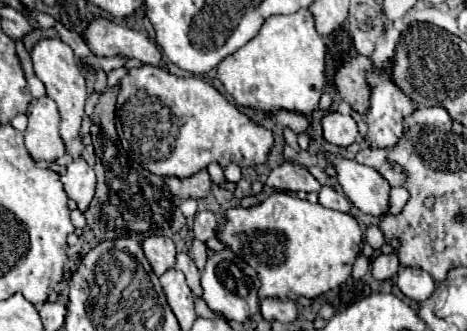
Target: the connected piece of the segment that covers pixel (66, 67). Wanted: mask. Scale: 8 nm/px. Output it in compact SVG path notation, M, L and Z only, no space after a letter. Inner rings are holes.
M42 38L32 48L32 62L34 62L36 76L46 86L46 94L58 104L60 118L62 118L60 136L64 140L64 146L72 154L72 158L78 160L84 150L84 144L78 134L80 134L80 124L82 124L84 104L86 104L86 80L78 66L78 60L74 58L72 48L68 44L64 44L60 38Z

